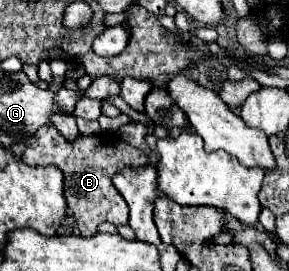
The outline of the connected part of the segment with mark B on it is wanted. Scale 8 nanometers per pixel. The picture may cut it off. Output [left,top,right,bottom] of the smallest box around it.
[21,126,147,238]

